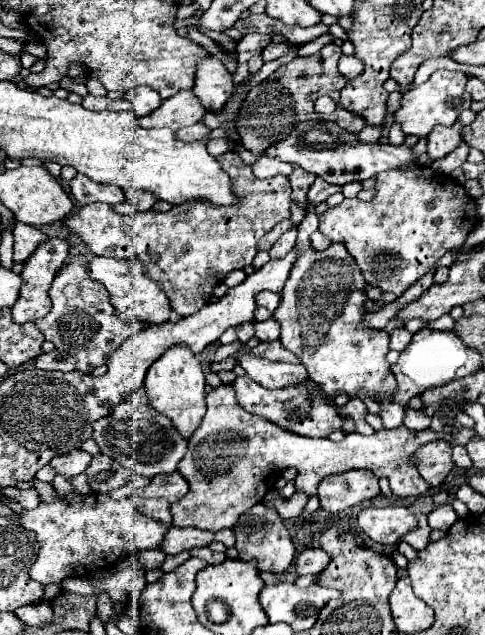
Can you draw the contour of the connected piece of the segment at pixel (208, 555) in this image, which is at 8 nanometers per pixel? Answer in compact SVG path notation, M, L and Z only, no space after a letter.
M193 548L191 556L197 556L197 558L205 560L207 564L221 564L225 560L223 552L213 552L211 548Z

